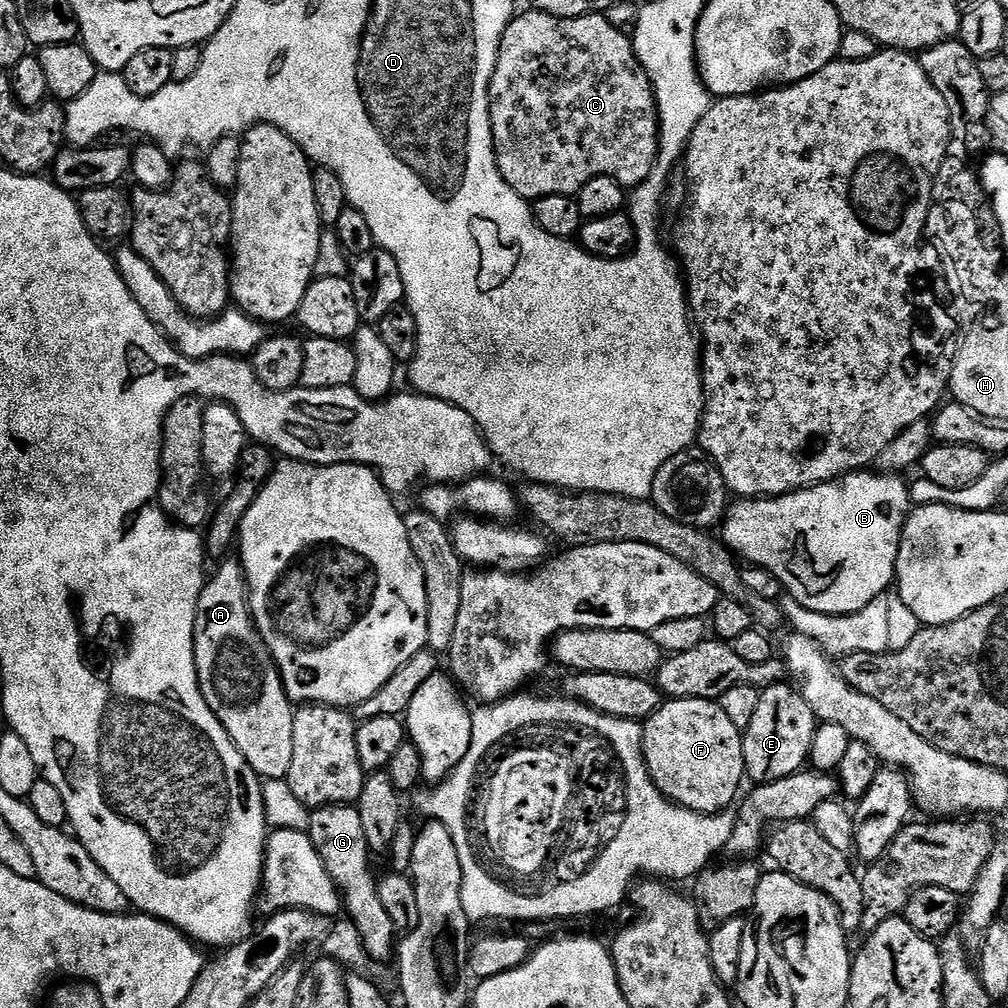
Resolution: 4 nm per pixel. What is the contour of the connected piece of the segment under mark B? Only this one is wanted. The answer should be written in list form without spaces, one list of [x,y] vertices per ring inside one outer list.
[[[861,470],[849,472],[847,476],[840,476],[825,484],[813,484],[811,488],[799,488],[796,492],[787,492],[784,496],[740,498],[727,509],[722,521],[722,529],[724,528],[722,539],[741,561],[748,560],[744,562],[757,568],[770,570],[770,574],[774,574],[774,578],[780,580],[785,593],[792,595],[802,606],[826,615],[854,614],[855,611],[862,610],[864,606],[869,606],[874,599],[885,595],[889,591],[887,588],[893,587],[896,579],[900,539],[904,533],[904,524],[908,521],[910,511],[910,488],[907,483],[903,484],[900,480],[903,479],[896,474],[885,474],[879,470]]]

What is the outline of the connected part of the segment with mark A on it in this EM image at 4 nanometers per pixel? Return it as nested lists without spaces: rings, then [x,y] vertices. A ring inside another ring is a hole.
[[[224,558],[217,564],[220,565],[217,566],[216,573],[213,576],[211,573],[204,581],[204,588],[200,592],[198,610],[196,611],[194,658],[196,659],[196,673],[198,674],[200,689],[210,706],[210,710],[214,710],[218,722],[222,722],[222,726],[226,726],[226,734],[230,734],[234,746],[238,746],[238,750],[242,750],[242,758],[246,758],[246,762],[250,762],[250,766],[254,769],[257,776],[264,780],[282,780],[287,777],[290,770],[290,762],[294,758],[294,718],[296,717],[294,701],[286,694],[278,666],[272,660],[272,655],[266,646],[266,642],[261,638],[256,624],[252,621],[252,611],[248,609],[248,583],[244,580],[244,567],[240,565],[239,559],[236,558]]]

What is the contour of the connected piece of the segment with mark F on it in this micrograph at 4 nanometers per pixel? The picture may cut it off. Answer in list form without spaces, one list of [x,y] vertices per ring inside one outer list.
[[[669,699],[643,721],[642,727],[646,766],[665,798],[686,810],[709,814],[737,803],[740,783],[746,780],[744,737],[717,701]]]

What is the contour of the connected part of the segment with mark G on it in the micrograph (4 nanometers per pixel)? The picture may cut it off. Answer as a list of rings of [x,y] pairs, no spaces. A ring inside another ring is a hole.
[[[327,804],[315,809],[308,817],[307,834],[322,858],[322,865],[339,888],[343,911],[358,930],[365,953],[380,964],[386,963],[391,956],[393,959],[398,948],[398,929],[390,914],[386,914],[382,898],[378,898],[378,880],[375,875],[372,877],[374,856],[368,850],[358,810],[351,804]]]

